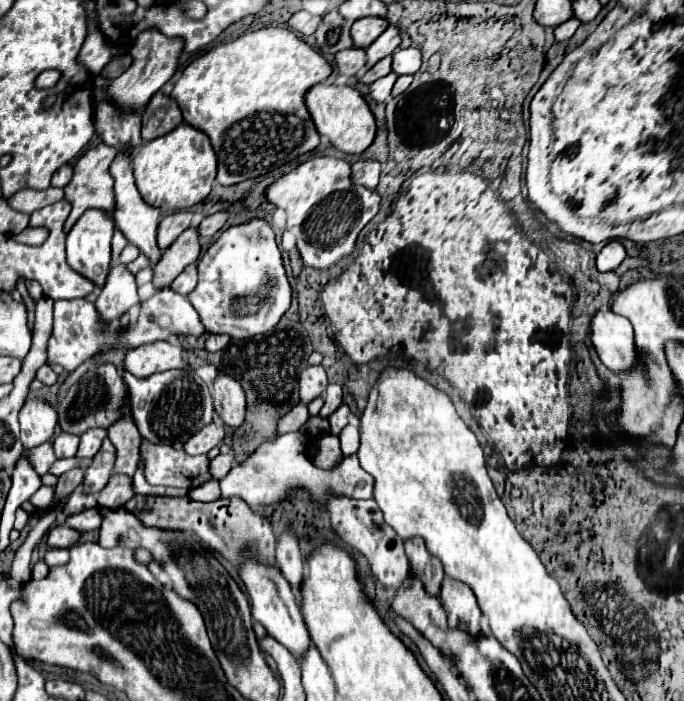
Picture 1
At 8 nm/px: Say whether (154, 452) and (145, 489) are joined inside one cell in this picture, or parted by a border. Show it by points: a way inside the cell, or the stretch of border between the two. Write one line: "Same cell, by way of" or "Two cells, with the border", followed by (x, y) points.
Two cells, with the border (141, 468), (143, 470), (143, 478), (146, 478), (146, 481), (151, 486), (182, 488), (186, 492)

